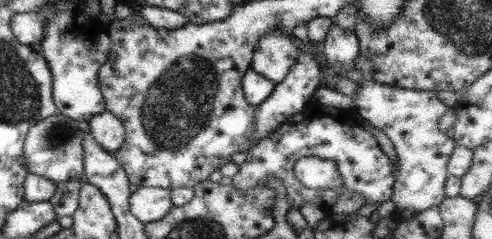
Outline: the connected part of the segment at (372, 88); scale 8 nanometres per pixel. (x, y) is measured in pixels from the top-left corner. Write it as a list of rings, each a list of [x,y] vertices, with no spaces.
[[[358,56],[352,68],[361,74],[352,98],[353,110],[363,121],[381,130],[394,146],[397,156],[397,174],[392,184],[391,202],[394,215],[402,210],[421,212],[439,204],[444,199],[446,160],[450,157],[454,141],[437,129],[438,120],[443,116],[445,106],[436,97],[435,90],[413,90],[381,84],[372,77],[372,64],[368,58]]]

